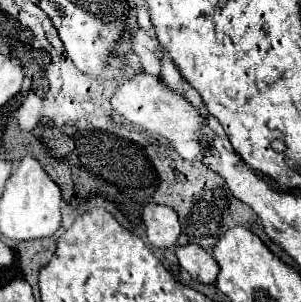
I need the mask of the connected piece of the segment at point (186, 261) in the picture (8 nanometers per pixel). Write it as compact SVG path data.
M197 244L179 246L177 258L179 258L179 266L183 270L187 270L195 280L199 280L201 284L215 284L219 266L213 260L213 256L207 254L201 246L197 246Z

